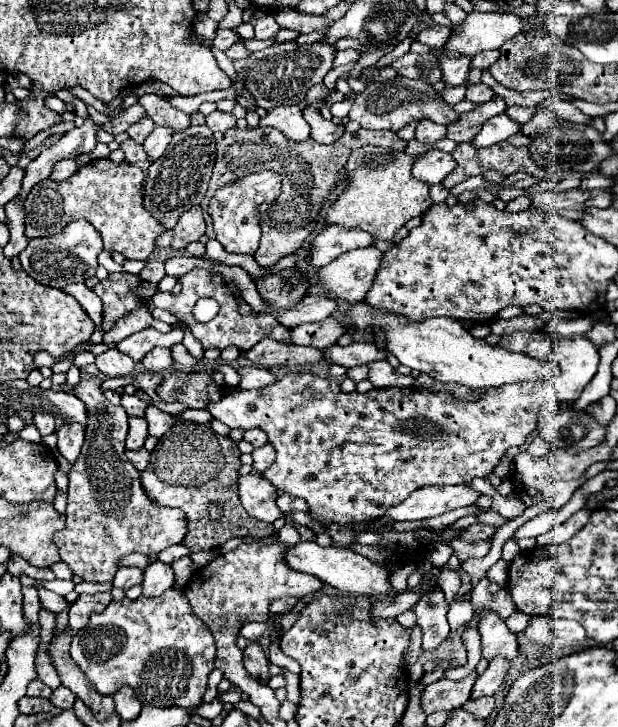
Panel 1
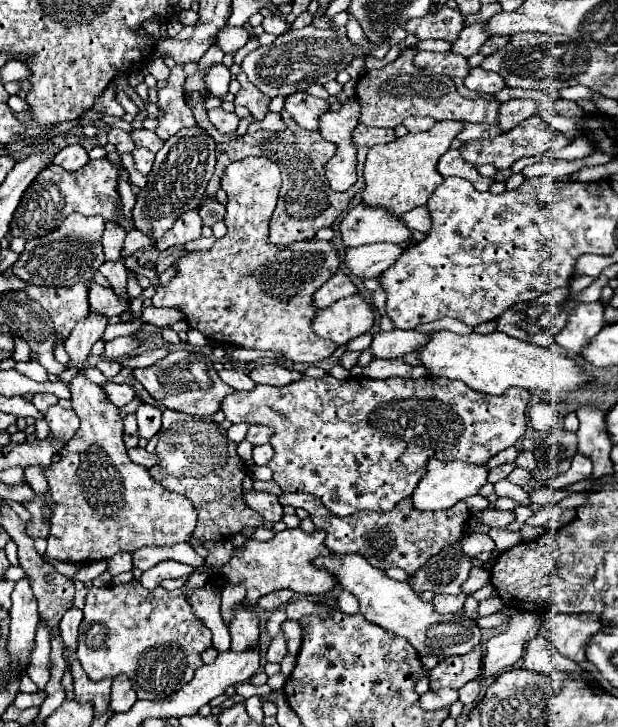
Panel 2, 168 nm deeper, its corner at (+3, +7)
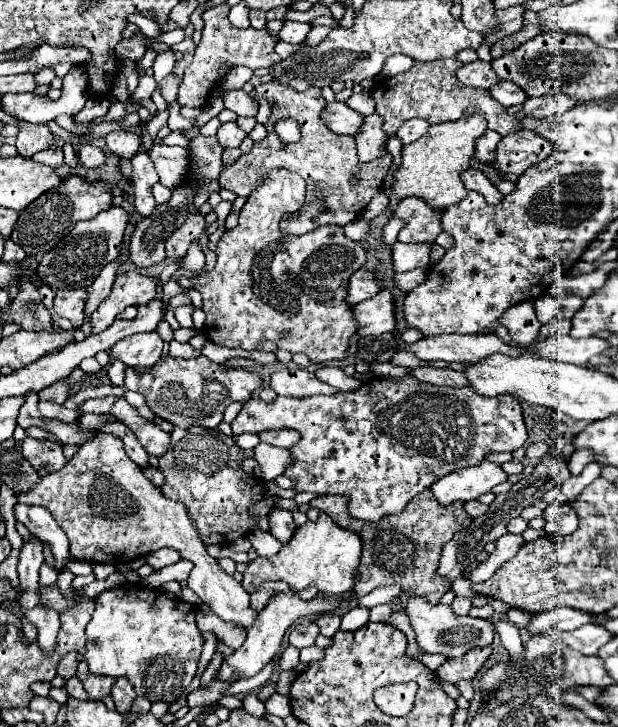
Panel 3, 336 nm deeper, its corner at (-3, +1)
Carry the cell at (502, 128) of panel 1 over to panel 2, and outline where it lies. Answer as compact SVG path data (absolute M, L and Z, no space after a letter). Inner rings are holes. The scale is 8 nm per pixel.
M512 99L500 105L500 129L502 133L514 129L516 125L520 125L524 119L528 119L530 115L534 115L538 109L536 101L530 99Z

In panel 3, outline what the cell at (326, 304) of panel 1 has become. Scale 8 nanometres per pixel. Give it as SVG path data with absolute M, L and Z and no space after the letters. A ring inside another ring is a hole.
M358 269L348 285L348 303L354 307L364 299L370 299L374 293L378 293L382 289L382 281L370 273L368 269Z

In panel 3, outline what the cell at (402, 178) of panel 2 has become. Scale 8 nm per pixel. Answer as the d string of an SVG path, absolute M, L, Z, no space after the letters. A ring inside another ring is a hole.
M472 115L468 119L458 119L450 123L430 125L430 131L422 139L402 147L402 167L396 171L396 185L390 189L398 199L422 197L428 205L436 209L446 209L468 195L460 175L470 169L470 159L474 157L476 139L486 131L486 119Z

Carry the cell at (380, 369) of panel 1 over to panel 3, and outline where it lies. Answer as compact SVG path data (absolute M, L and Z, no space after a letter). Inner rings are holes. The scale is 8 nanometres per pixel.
M420 365L420 367L412 369L412 375L418 381L430 383L430 385L450 385L450 387L470 385L468 379L466 379L466 375L462 371L454 371L454 369L436 369L436 367Z

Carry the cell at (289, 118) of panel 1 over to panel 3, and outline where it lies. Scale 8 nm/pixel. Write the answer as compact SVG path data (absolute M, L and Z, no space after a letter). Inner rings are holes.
M328 103L322 111L322 119L326 121L326 125L340 135L358 135L360 127L362 127L362 119L364 115L356 113L354 109L350 109L346 103Z

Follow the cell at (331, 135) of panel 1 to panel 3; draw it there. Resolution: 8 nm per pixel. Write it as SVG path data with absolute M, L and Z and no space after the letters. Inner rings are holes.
M378 113L366 117L364 125L362 125L362 131L356 137L358 159L360 161L372 161L376 157L382 157L382 153L386 153L388 139L390 137L384 133Z

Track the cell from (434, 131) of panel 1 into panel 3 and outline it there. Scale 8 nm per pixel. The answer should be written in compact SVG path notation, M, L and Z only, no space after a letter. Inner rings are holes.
M410 119L408 123L404 123L400 127L400 131L396 133L396 137L402 141L402 145L408 145L408 143L414 143L416 139L420 139L422 135L426 135L428 127L430 125L424 119Z

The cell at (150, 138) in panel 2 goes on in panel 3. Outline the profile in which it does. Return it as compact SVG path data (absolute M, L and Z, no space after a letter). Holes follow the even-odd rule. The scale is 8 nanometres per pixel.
M154 145L150 151L152 161L156 163L160 183L168 189L182 187L188 183L190 173L190 153L184 147L168 147L168 145Z

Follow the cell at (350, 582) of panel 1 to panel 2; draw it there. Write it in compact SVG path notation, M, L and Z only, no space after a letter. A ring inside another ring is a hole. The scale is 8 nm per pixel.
M328 553L328 555L316 557L314 565L328 569L338 579L340 587L358 599L360 613L368 621L408 639L420 657L424 657L424 655L436 655L436 657L466 655L480 643L480 629L478 629L476 621L472 621L468 617L460 617L460 615L436 613L432 609L430 601L422 601L410 589L408 581L390 579L382 569L368 565L368 561L364 561L364 557L360 557L360 555L340 557L338 553Z

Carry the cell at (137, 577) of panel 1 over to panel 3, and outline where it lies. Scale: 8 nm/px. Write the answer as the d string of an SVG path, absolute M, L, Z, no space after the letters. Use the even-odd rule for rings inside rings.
M158 549L158 551L150 553L150 555L146 555L146 561L148 561L148 565L152 565L156 569L162 569L166 565L178 563L180 561L180 555L174 549Z

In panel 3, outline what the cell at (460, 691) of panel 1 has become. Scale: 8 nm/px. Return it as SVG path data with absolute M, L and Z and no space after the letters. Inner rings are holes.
M478 647L470 649L468 655L462 655L458 659L446 659L438 669L438 677L448 683L458 683L462 679L474 679L474 675L482 669L484 661L490 657L492 647Z

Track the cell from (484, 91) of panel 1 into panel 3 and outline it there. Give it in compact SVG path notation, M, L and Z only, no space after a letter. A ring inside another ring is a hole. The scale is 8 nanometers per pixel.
M500 81L500 83L496 83L496 85L490 89L490 95L492 95L494 99L498 99L504 107L520 105L520 103L524 103L524 101L528 99L526 93L524 93L518 85L514 85L514 83L510 83L510 81Z

